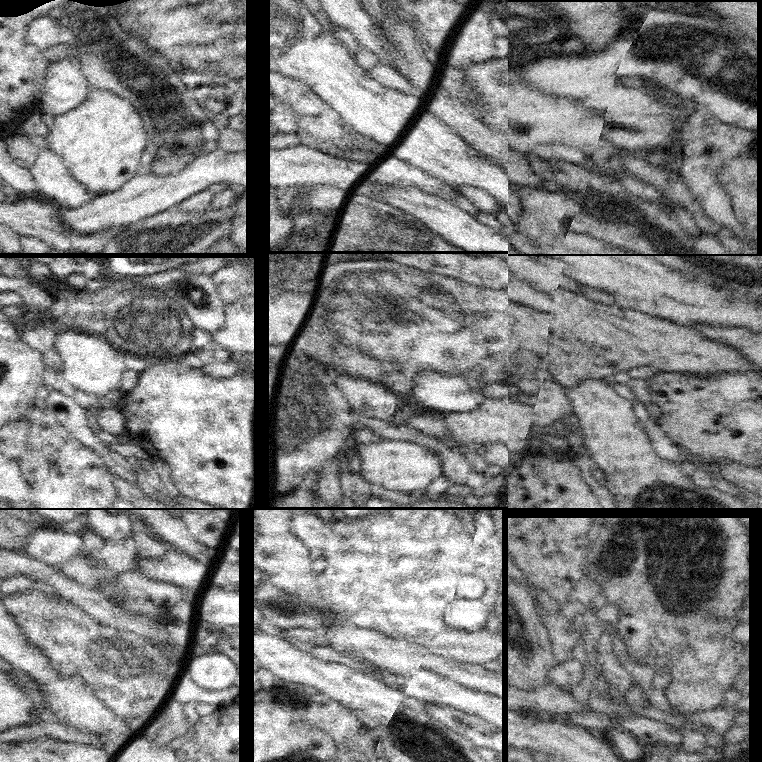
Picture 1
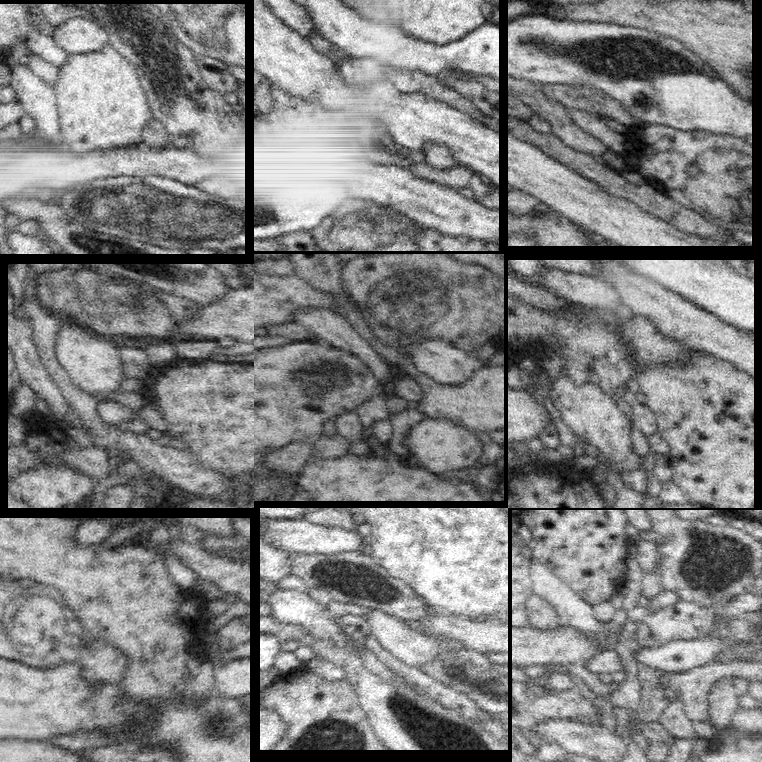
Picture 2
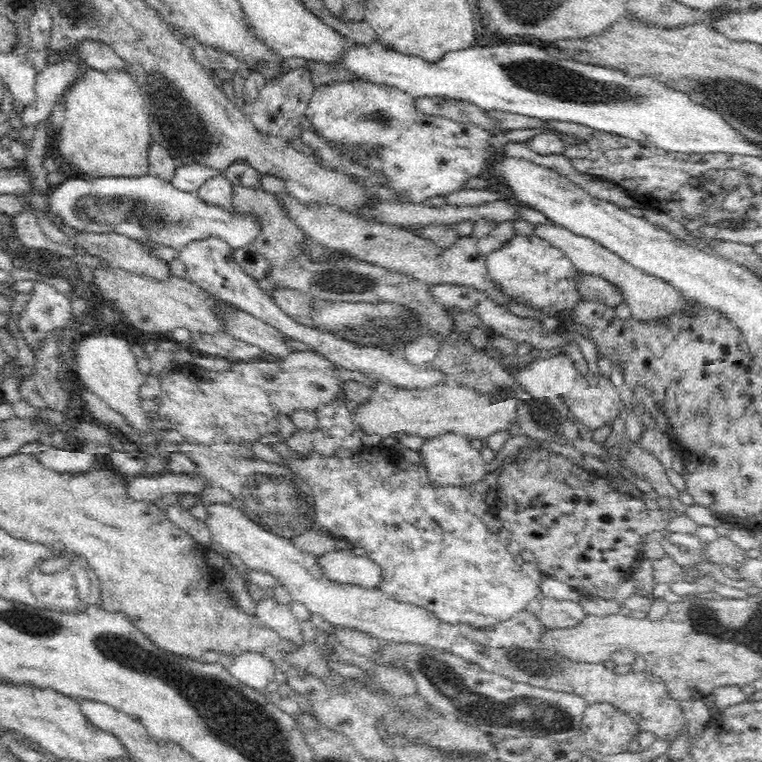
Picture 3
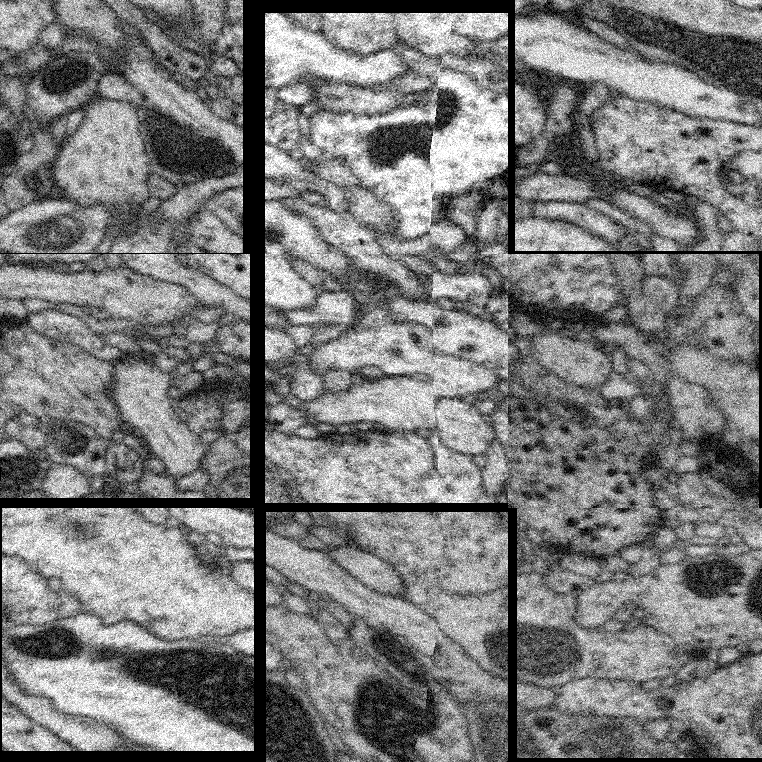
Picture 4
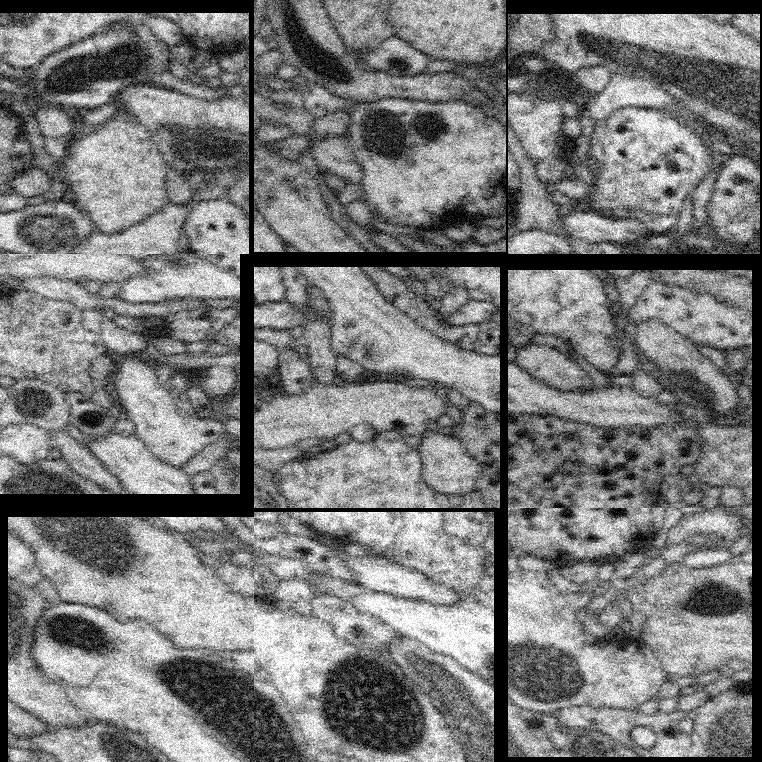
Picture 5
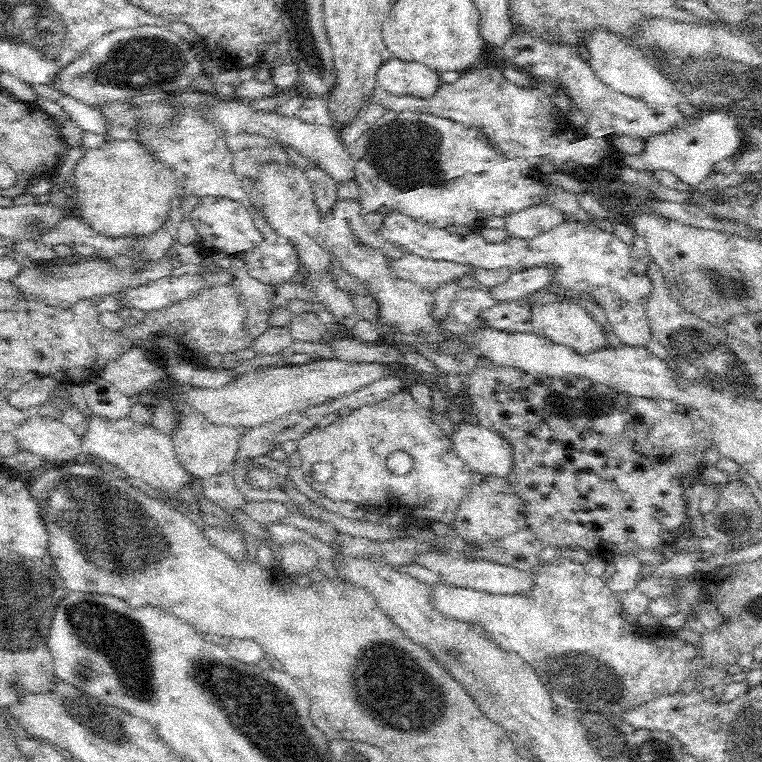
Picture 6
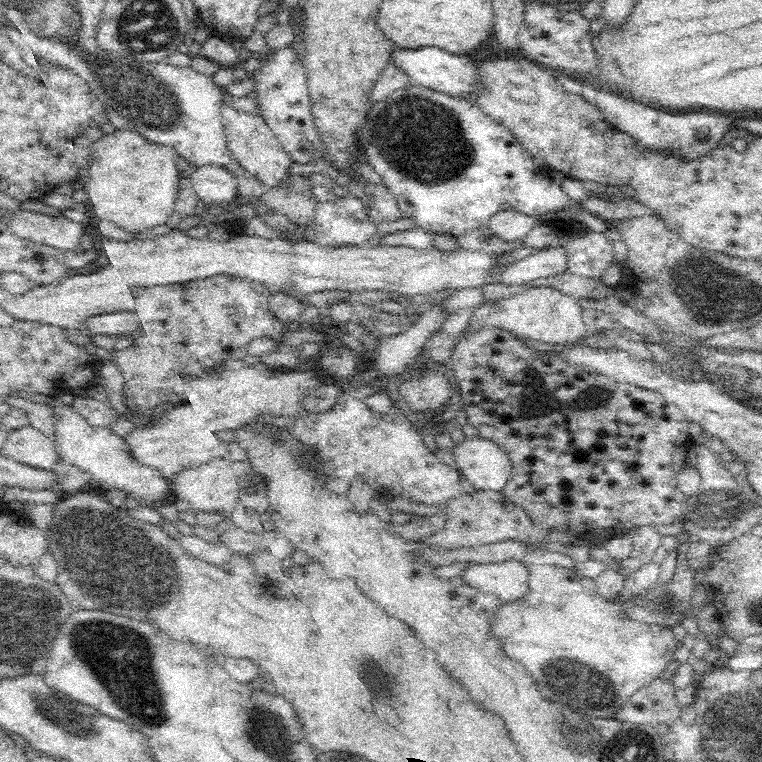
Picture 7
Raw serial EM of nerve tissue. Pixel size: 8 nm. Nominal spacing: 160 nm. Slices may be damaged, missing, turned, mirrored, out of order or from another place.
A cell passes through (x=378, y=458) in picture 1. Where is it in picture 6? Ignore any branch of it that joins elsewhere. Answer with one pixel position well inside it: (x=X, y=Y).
(x=488, y=453)

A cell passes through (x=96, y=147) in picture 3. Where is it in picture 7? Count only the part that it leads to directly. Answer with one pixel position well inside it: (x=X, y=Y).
(x=133, y=182)

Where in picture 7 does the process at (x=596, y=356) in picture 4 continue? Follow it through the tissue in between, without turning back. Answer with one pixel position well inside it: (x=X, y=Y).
(x=543, y=314)

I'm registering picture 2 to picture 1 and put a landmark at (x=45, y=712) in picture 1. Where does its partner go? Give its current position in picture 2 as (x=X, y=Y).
(x=37, y=714)

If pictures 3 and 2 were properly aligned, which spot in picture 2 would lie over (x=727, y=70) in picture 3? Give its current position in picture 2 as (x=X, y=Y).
(x=713, y=27)

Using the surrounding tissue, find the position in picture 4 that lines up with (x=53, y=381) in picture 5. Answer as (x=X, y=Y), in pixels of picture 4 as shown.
(x=83, y=413)

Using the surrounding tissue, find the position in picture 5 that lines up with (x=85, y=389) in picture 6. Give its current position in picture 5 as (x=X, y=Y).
(x=58, y=387)

